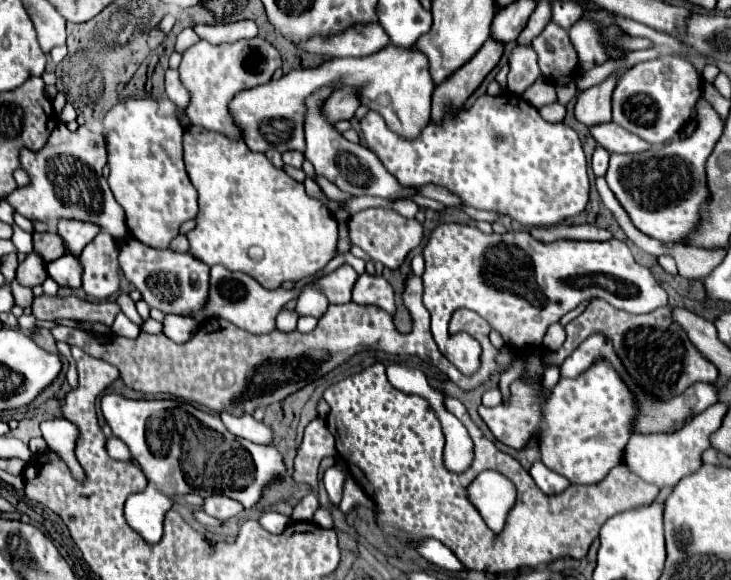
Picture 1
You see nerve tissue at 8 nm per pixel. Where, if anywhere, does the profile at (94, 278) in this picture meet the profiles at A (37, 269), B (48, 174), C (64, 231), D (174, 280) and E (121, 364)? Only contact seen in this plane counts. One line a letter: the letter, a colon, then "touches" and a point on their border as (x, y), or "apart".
A: apart
B: touches (108, 233)
C: touches (90, 242)
D: touches (118, 260)
E: apart

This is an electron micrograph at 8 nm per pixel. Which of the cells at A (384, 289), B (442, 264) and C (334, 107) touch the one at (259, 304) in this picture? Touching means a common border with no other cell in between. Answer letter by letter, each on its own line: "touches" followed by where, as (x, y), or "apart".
A: apart
B: apart
C: apart

